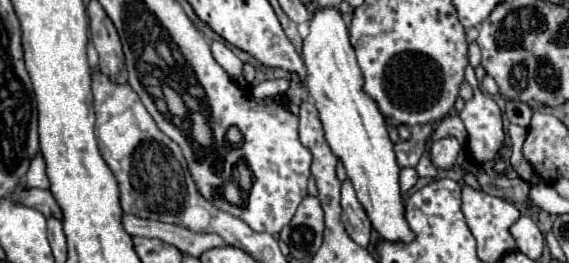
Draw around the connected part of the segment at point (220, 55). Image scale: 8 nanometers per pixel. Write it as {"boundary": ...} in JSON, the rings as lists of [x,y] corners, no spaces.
{"boundary":[[[211,41],[209,47],[211,47],[211,53],[213,53],[215,61],[231,75],[231,79],[233,79],[237,85],[247,87],[247,81],[243,79],[243,63],[241,63],[241,59],[235,57],[233,51],[227,49],[227,47],[225,47],[223,43],[219,43],[219,41]]]}

